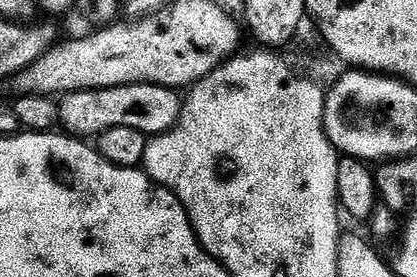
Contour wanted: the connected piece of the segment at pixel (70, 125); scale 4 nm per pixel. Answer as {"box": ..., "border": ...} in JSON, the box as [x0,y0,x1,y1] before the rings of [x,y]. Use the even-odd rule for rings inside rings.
{"box":[59,85,183,139],"border":[[[118,85],[108,89],[82,89],[59,101],[59,125],[80,139],[98,139],[115,127],[133,127],[148,135],[168,133],[183,113],[180,94],[164,85]]]}

